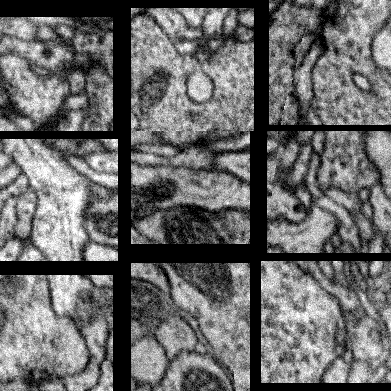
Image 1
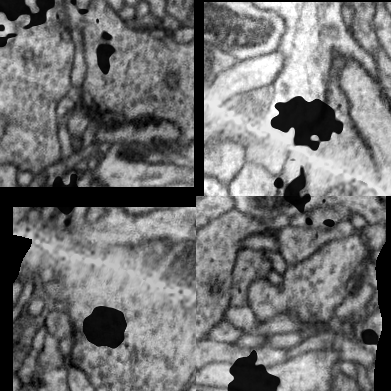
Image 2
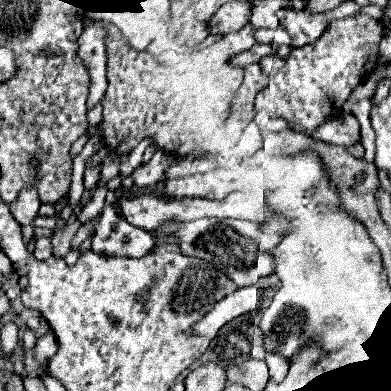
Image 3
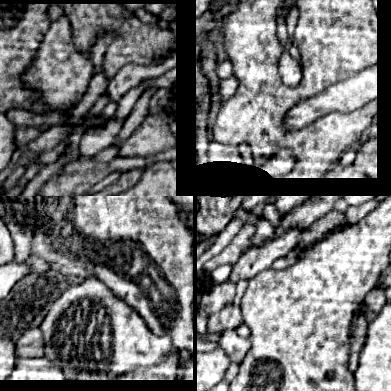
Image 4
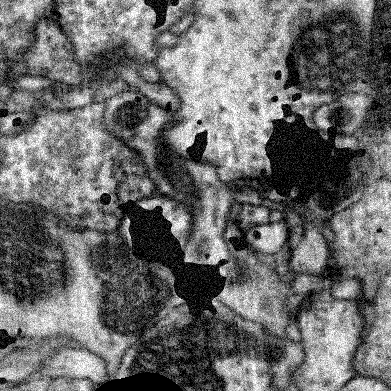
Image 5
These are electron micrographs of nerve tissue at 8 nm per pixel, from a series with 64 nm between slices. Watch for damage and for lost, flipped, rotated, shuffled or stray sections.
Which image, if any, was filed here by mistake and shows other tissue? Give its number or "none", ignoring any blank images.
5

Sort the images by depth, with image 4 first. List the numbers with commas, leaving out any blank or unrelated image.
4, 3, 2, 1

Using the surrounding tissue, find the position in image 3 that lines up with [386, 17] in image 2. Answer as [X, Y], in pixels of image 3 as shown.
[384, 190]

